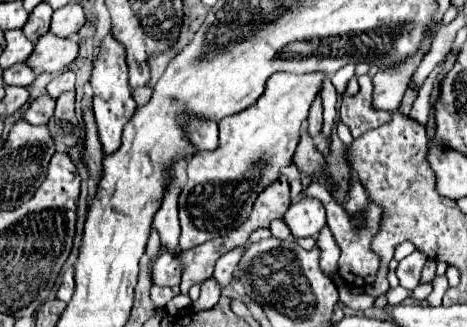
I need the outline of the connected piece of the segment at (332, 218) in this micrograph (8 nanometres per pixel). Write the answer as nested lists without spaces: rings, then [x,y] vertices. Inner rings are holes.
[[[311,180],[305,192],[309,196],[321,200],[325,210],[327,210],[327,224],[329,224],[333,236],[335,236],[337,246],[341,248],[341,258],[339,258],[339,274],[341,274],[341,278],[349,286],[369,286],[369,284],[373,284],[373,280],[377,276],[377,270],[379,270],[379,256],[371,250],[371,240],[373,240],[373,234],[377,234],[377,228],[381,228],[381,208],[377,208],[377,204],[369,206],[365,228],[363,230],[355,230],[353,228],[353,220],[349,218],[345,208],[331,198],[329,190],[319,180]]]

